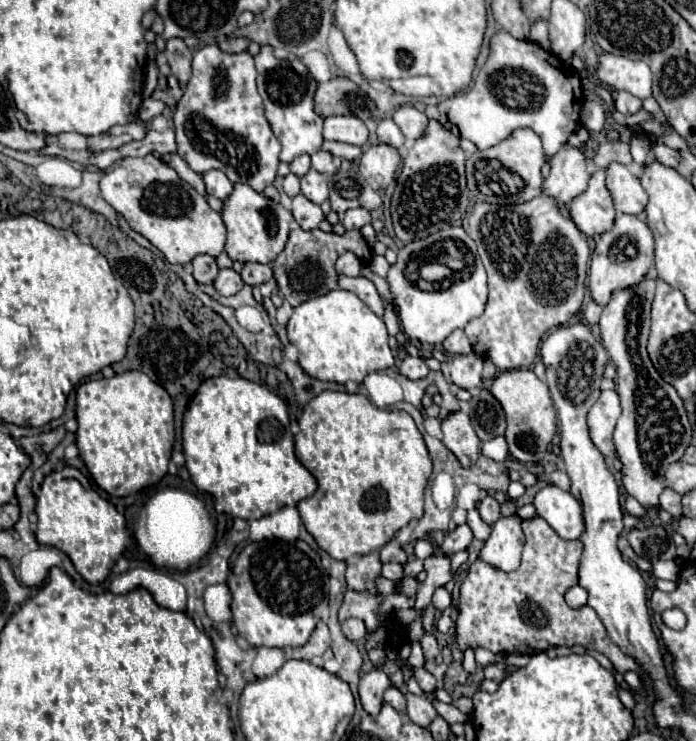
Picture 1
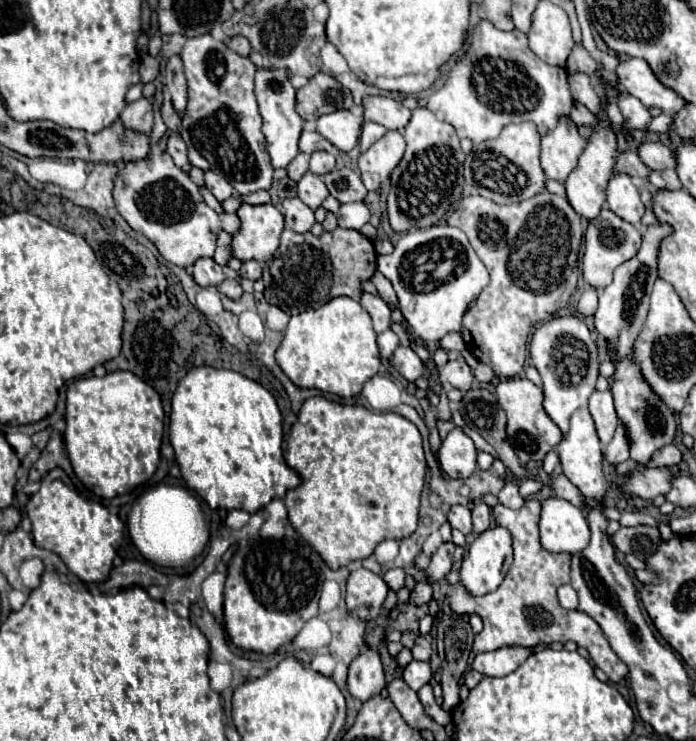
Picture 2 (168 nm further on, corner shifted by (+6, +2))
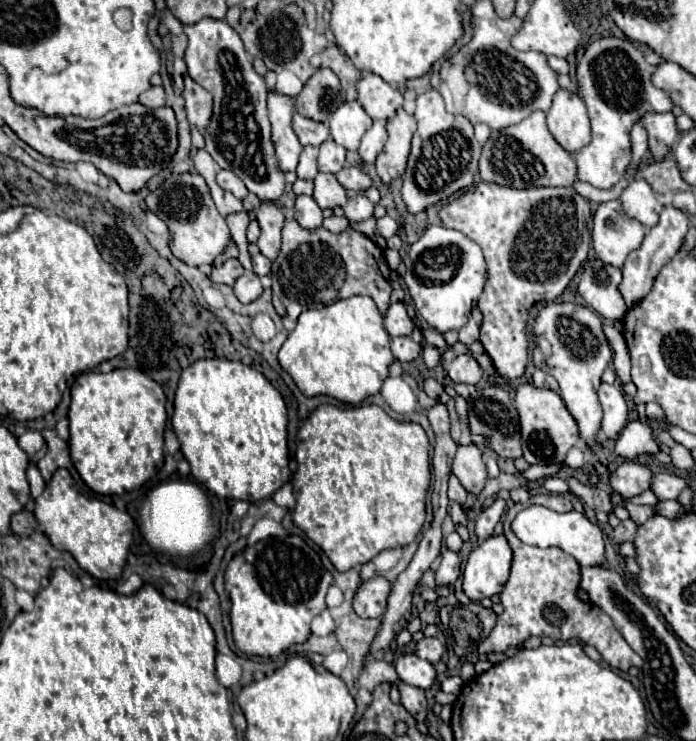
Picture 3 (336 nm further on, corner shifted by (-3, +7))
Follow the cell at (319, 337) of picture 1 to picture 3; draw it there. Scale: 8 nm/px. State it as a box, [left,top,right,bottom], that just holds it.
[278,295,394,405]

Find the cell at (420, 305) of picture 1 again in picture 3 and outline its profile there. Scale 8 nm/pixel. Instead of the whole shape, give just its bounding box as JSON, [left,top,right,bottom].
[404,225,486,333]

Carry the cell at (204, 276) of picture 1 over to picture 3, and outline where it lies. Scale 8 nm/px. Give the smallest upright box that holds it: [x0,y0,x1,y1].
[210,259,244,285]

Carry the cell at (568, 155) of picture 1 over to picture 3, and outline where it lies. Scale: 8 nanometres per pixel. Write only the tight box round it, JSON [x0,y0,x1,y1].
[548,89,590,153]

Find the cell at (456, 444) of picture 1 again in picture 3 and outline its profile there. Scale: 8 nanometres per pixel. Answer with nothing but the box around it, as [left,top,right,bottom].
[452,445,488,497]

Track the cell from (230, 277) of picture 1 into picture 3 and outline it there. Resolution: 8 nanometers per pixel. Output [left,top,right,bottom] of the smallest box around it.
[234,271,264,305]

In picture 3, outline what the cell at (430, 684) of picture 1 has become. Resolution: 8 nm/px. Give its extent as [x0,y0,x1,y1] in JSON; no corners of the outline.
[394,653,436,689]

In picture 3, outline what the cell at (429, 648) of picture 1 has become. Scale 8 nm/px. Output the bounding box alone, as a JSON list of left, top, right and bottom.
[416,637,444,663]

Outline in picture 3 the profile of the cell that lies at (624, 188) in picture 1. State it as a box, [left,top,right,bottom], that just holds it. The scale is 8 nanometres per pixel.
[620,179,662,227]

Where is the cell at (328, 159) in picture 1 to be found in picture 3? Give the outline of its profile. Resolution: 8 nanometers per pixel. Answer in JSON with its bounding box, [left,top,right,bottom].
[318,139,346,173]

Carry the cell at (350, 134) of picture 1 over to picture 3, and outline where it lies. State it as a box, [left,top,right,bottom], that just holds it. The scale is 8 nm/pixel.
[330,101,372,151]

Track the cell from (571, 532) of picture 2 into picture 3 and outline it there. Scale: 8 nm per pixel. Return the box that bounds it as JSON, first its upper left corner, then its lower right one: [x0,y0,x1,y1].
[512,505,604,567]

